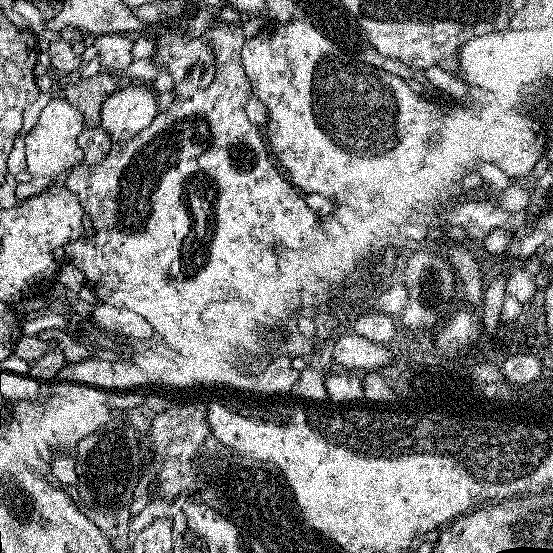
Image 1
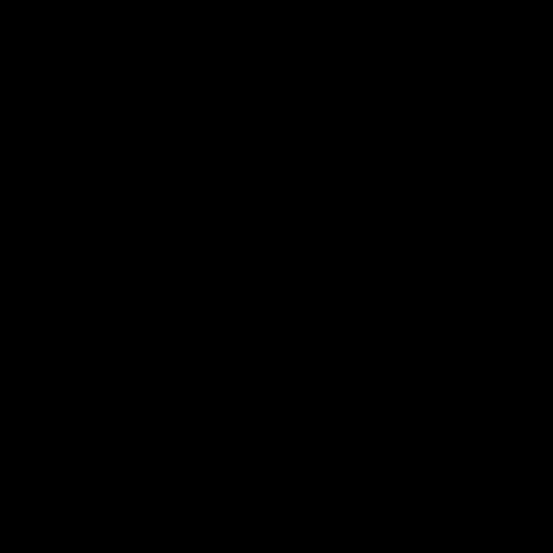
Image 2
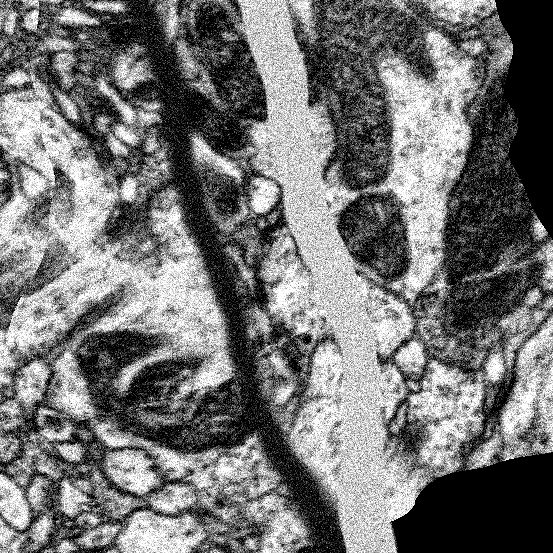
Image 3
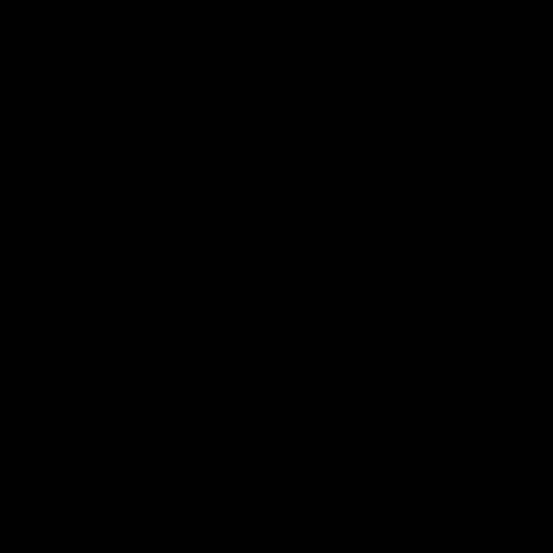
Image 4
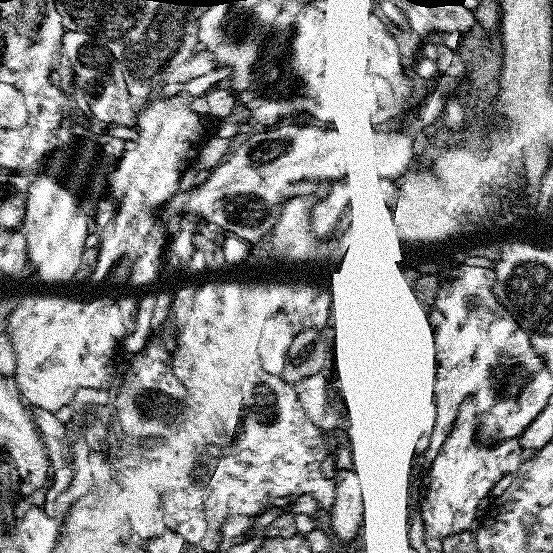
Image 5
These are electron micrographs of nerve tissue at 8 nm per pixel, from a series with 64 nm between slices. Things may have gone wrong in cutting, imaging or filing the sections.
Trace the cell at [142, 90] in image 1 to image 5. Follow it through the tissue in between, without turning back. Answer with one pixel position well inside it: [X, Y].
[145, 510]

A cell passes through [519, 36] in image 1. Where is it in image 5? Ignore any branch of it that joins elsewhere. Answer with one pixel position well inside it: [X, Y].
[58, 232]

